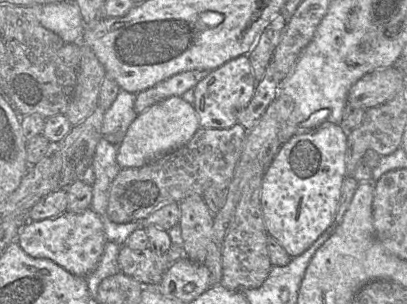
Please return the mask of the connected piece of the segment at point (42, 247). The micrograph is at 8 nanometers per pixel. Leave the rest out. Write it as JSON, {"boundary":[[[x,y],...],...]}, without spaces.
{"boundary":[[[92,208],[81,213],[66,211],[55,218],[26,222],[16,237],[16,242],[28,256],[49,259],[79,277],[87,277],[93,272],[106,241],[103,223]]]}

